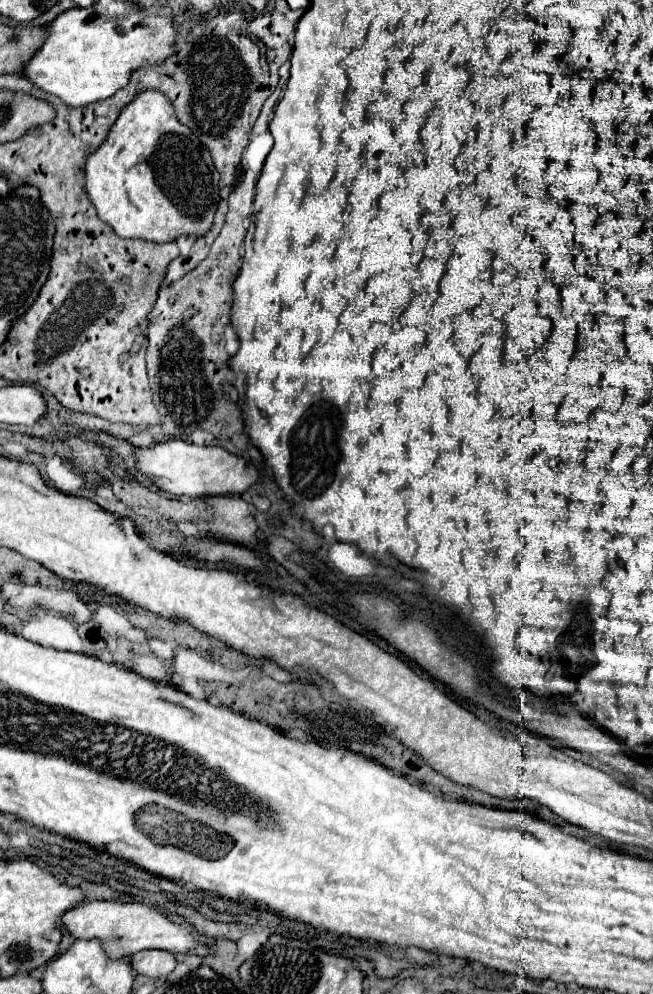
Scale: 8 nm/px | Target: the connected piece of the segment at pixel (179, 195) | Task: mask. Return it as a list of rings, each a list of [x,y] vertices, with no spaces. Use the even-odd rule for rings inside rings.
[[[156,90],[140,92],[126,104],[110,128],[106,140],[92,152],[84,164],[84,190],[98,212],[98,218],[112,226],[122,238],[142,238],[152,242],[170,242],[180,234],[202,236],[210,230],[218,206],[218,172],[210,160],[208,148],[182,126],[170,100]]]

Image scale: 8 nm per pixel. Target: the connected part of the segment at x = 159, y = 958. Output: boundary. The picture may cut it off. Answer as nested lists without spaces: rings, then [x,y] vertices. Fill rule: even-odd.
[[[142,950],[130,956],[132,968],[150,978],[164,978],[176,966],[176,956],[166,950]]]

